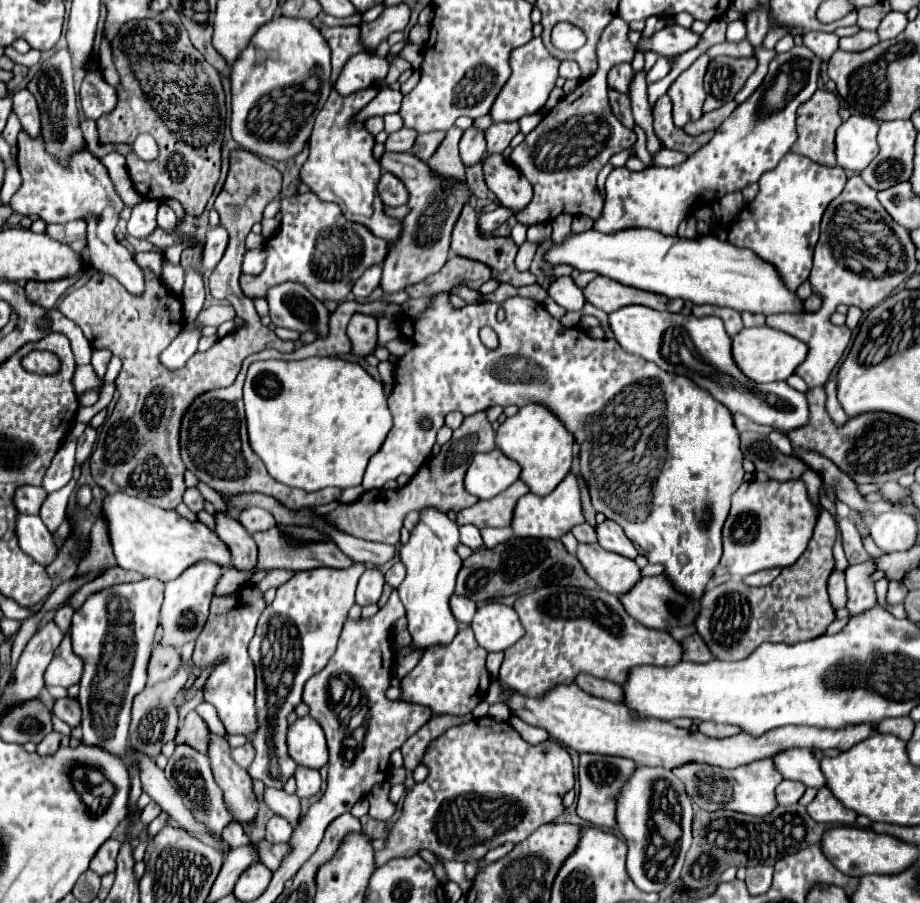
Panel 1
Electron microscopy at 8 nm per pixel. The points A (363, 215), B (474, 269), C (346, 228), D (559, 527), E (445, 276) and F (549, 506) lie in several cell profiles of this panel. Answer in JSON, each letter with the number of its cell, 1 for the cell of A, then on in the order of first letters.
{"A":1,"B":2,"C":3,"D":4,"E":2,"F":4}

